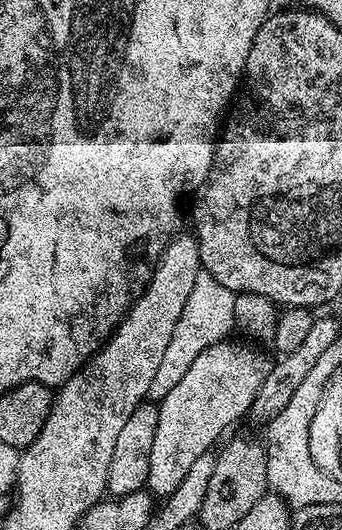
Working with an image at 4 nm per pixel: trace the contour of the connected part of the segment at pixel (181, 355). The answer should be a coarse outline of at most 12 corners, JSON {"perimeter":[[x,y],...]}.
{"perimeter":[[201,271],[150,382],[159,402],[236,328],[231,292]]}

